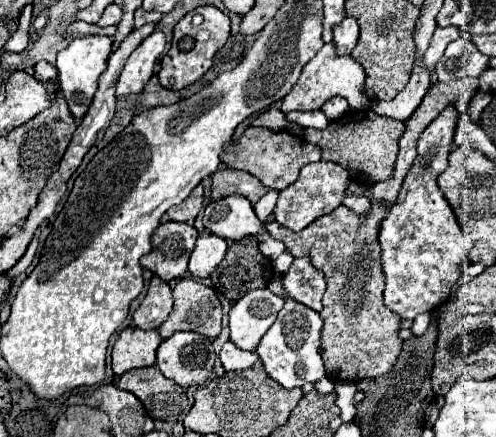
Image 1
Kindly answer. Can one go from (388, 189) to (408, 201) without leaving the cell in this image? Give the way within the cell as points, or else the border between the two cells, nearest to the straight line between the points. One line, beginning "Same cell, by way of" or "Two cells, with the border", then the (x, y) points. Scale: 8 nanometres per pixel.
Two cells, with the border (382, 249), (379, 242), (381, 222), (389, 213), (392, 205), (397, 203), (403, 180), (417, 157), (417, 143)

